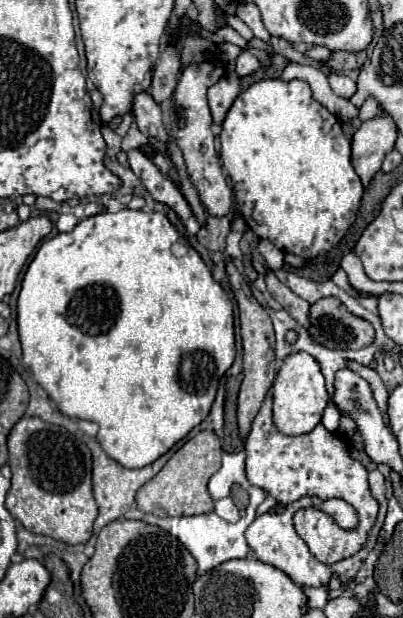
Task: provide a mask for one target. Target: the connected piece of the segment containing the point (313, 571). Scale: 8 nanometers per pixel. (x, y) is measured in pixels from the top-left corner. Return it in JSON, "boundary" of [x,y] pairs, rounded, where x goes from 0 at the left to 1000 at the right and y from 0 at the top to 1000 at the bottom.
{"boundary":[[[923,761],[923,764],[913,767],[913,777],[918,777],[918,796],[923,796],[923,803],[938,809],[938,816],[943,816],[938,841],[933,841],[928,854],[918,858],[903,887],[898,887],[893,893],[883,893],[878,900],[844,906],[834,916],[804,916],[799,909],[789,909],[789,906],[764,893],[764,887],[754,883],[749,871],[734,864],[734,858],[730,858],[730,851],[725,851],[725,835],[730,835],[730,828],[734,828],[739,822],[774,819],[774,816],[784,812],[784,806],[769,806],[769,803],[754,803],[754,806],[715,816],[710,822],[690,825],[690,828],[675,825],[675,828],[660,828],[660,832],[640,835],[640,838],[615,851],[615,858],[610,858],[610,877],[615,877],[615,883],[630,890],[630,896],[635,896],[635,903],[640,903],[645,909],[670,913],[670,916],[685,916],[690,922],[700,922],[705,929],[715,929],[739,948],[779,948],[779,951],[789,951],[789,948],[814,948],[814,942],[819,942],[824,932],[839,932],[849,945],[873,942],[873,939],[883,935],[883,926],[888,926],[893,916],[903,913],[913,893],[928,887],[933,871],[938,871],[938,861],[943,861],[943,854],[953,851],[953,835],[958,835],[958,783],[953,783],[953,770],[948,770],[938,761]]]}

